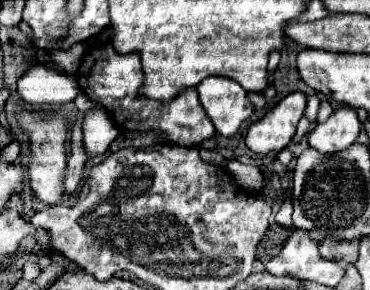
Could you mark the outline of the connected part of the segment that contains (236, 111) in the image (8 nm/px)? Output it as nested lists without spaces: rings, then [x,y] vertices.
[[[208,76],[198,84],[200,104],[214,128],[222,136],[234,136],[244,120],[254,112],[246,90],[232,78]]]

